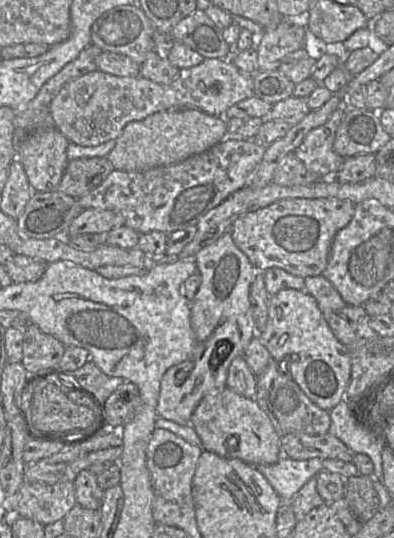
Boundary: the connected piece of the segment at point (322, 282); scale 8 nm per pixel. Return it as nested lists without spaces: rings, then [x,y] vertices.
[[[323,275],[308,276],[304,281],[304,290],[315,298],[325,320],[333,311],[347,305],[334,285]]]

